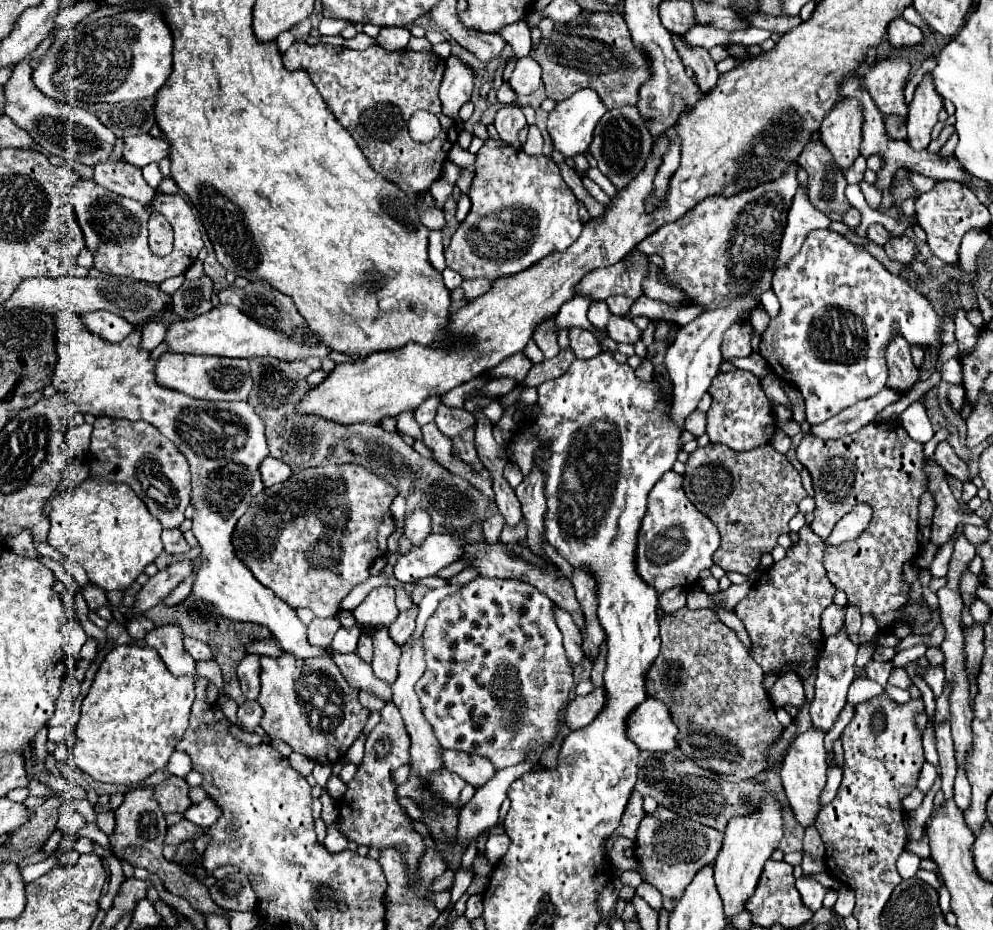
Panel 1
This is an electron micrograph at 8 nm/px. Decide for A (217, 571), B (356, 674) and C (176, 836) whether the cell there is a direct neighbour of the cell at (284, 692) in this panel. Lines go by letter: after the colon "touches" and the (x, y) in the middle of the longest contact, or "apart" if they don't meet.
A: touches (306, 657)
B: touches (342, 674)
C: apart

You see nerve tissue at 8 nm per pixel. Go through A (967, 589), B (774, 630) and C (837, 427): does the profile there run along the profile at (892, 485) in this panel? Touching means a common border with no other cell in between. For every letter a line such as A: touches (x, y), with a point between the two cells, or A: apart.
A: apart
B: touches (822, 556)
C: touches (843, 436)

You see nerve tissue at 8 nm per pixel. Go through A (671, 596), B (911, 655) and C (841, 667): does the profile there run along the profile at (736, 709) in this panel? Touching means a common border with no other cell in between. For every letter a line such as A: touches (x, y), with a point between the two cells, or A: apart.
A: touches (675, 610)
B: apart
C: apart

